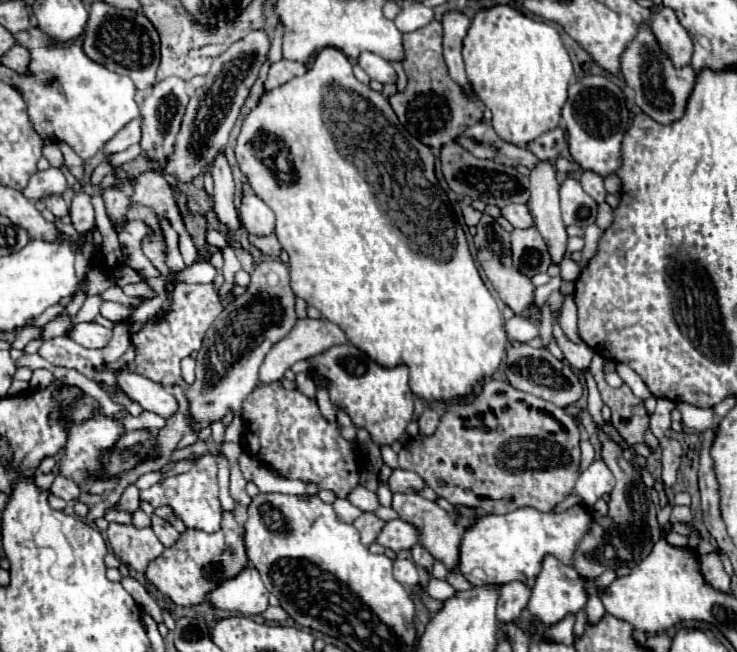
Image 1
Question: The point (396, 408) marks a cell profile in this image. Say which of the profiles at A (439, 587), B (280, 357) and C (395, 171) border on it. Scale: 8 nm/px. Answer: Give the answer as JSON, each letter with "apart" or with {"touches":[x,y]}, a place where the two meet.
{"A":"apart","B":{"touches":[327,349]},"C":{"touches":[387,366]}}

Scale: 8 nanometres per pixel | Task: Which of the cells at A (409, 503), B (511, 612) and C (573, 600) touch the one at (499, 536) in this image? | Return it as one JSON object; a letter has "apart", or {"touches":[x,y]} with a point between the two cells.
{"A":{"touches":[458,548]},"B":{"touches":[519,580]},"C":{"touches":[542,560]}}

